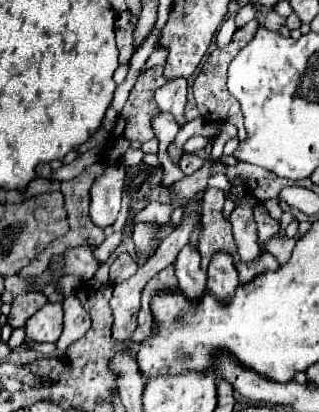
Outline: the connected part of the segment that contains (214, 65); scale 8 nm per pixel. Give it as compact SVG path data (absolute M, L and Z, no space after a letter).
M252 20L248 22L246 26L238 28L234 32L234 38L228 46L222 46L222 48L214 48L210 52L210 56L206 58L206 62L202 64L200 68L200 74L196 76L196 82L192 86L194 90L194 98L196 98L196 106L198 106L198 112L200 116L210 122L210 124L222 124L222 122L230 122L238 128L238 138L242 140L246 136L246 130L244 130L244 120L242 120L242 112L240 112L240 106L236 102L236 98L228 92L226 88L226 78L228 78L228 66L232 62L232 58L252 40L252 36L256 34L256 28L258 28L258 20Z

